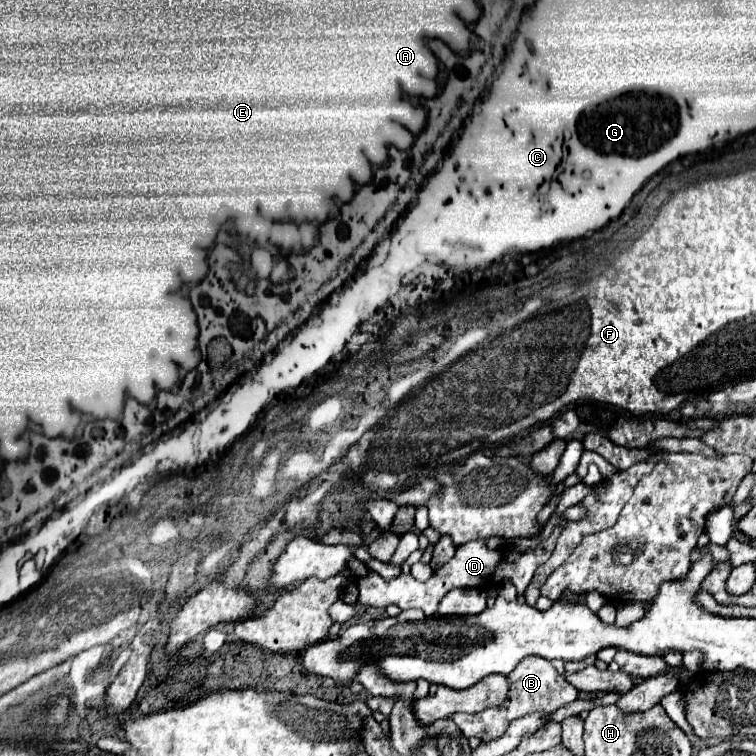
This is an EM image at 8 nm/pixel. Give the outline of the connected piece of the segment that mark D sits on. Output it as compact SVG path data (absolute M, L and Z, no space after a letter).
M561 521L555 531L551 533L549 539L541 541L535 549L531 551L525 551L525 553L517 553L517 551L491 551L487 549L485 541L477 539L477 541L471 541L471 543L465 543L461 547L457 547L453 559L449 563L445 563L439 571L435 571L425 583L419 583L415 581L411 575L397 575L389 581L385 581L379 573L375 571L369 571L365 577L359 577L357 579L357 587L359 587L359 603L363 605L371 605L371 607L389 607L389 605L397 605L399 609L421 609L425 615L435 615L437 613L437 605L439 601L451 591L451 589L457 589L457 587L481 587L481 589L487 589L491 585L497 585L501 583L503 579L511 579L513 585L517 587L517 593L523 595L525 587L529 585L535 569L547 561L547 557L551 555L553 547L555 547L555 541L561 533L561 525L565 521Z

